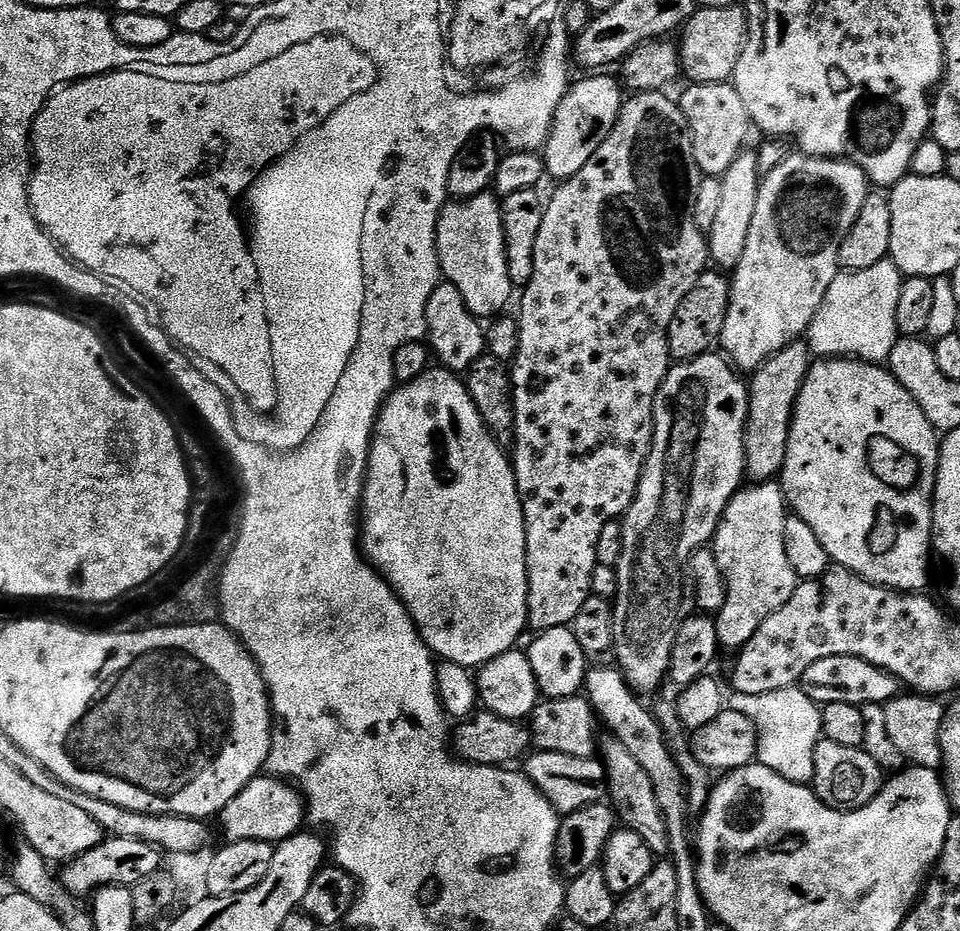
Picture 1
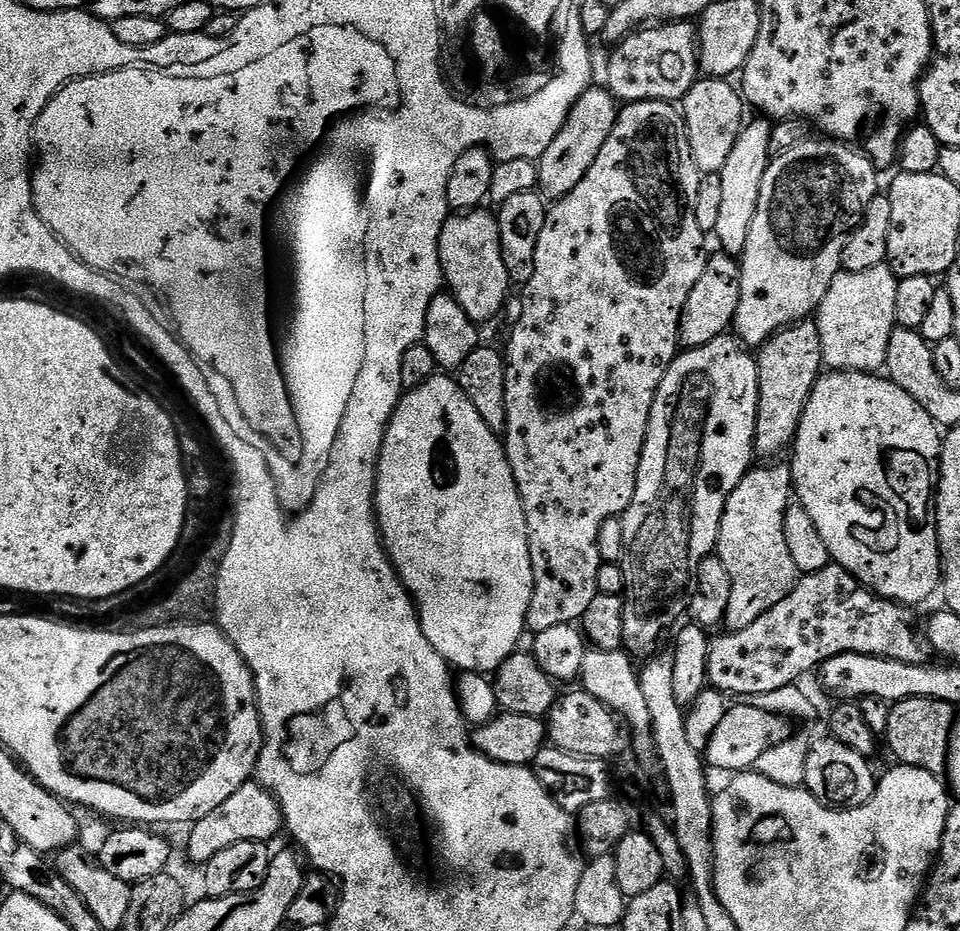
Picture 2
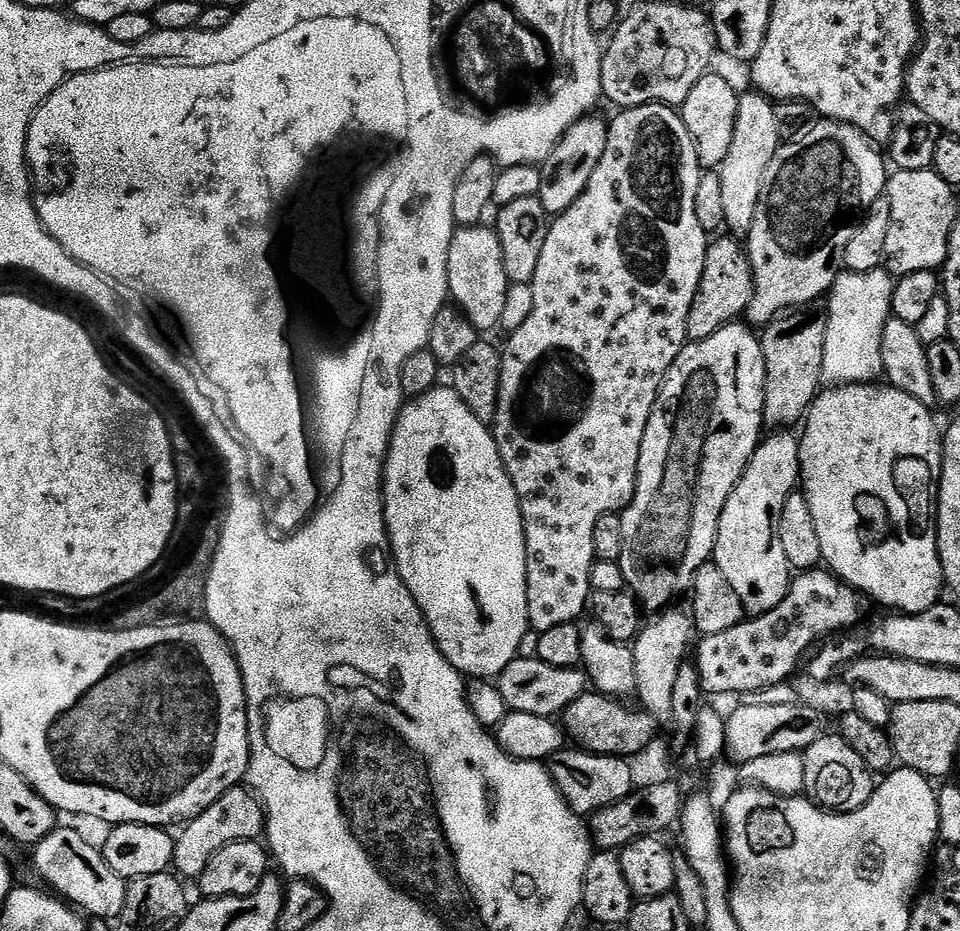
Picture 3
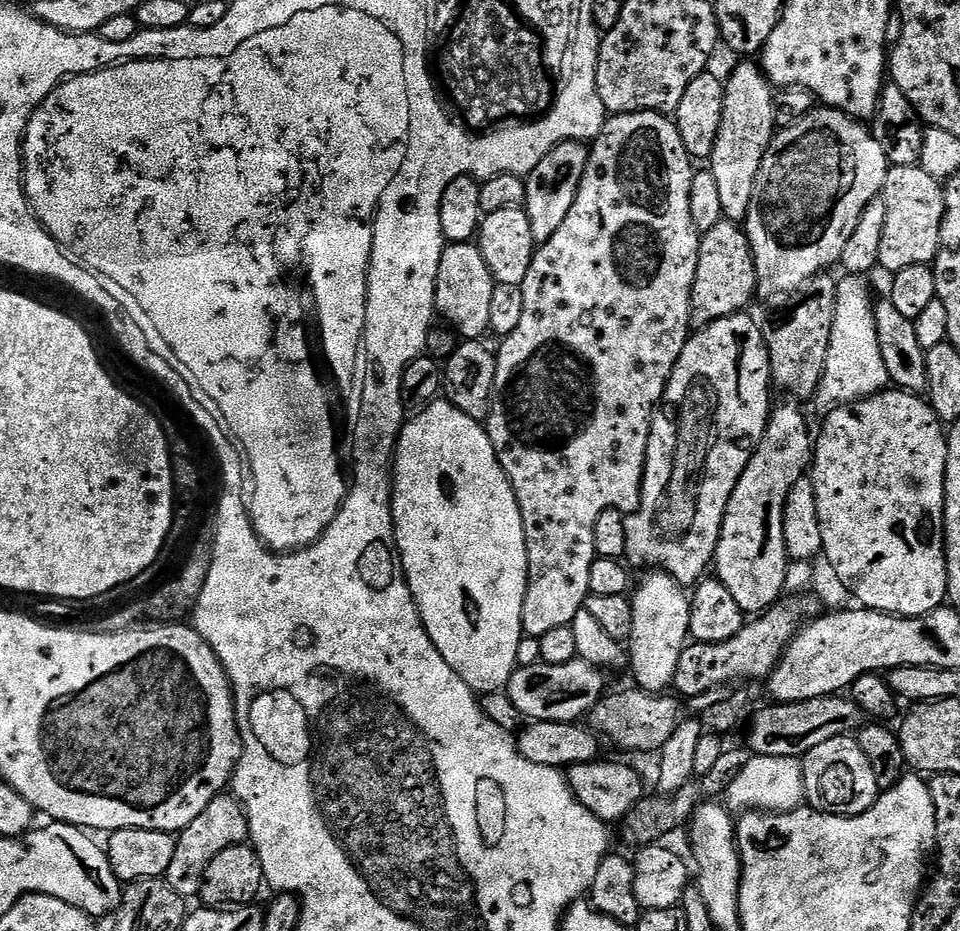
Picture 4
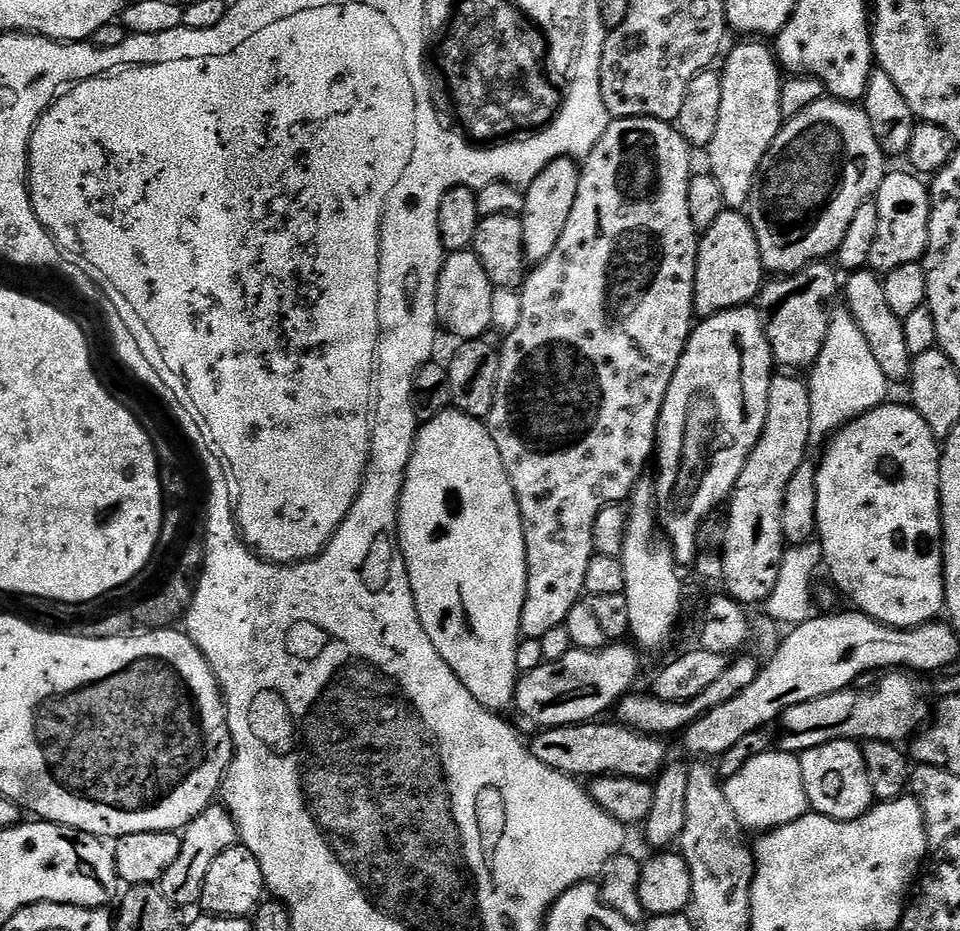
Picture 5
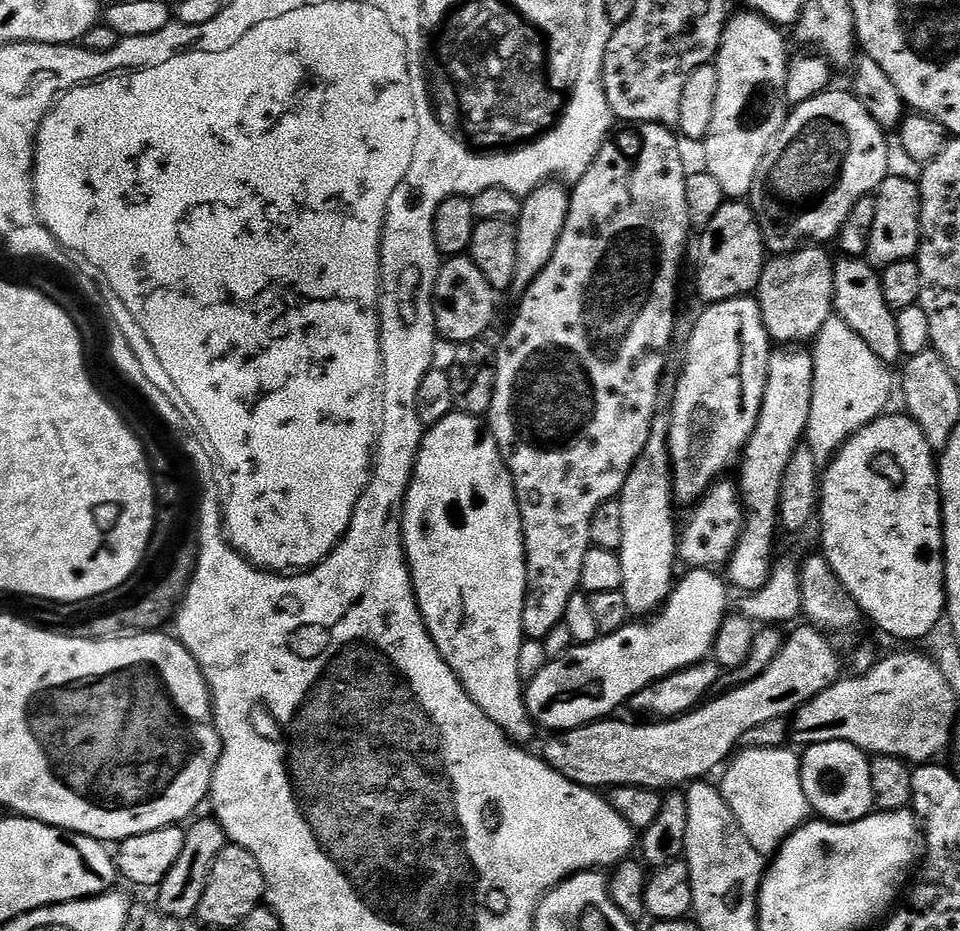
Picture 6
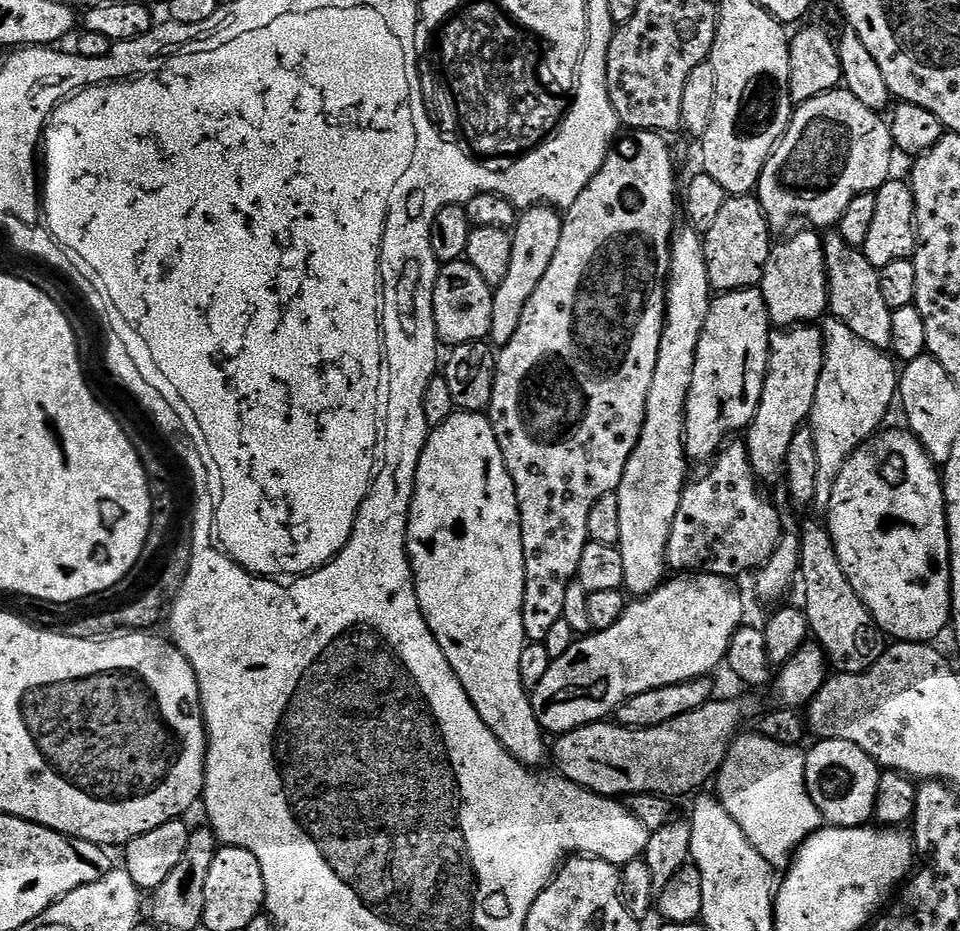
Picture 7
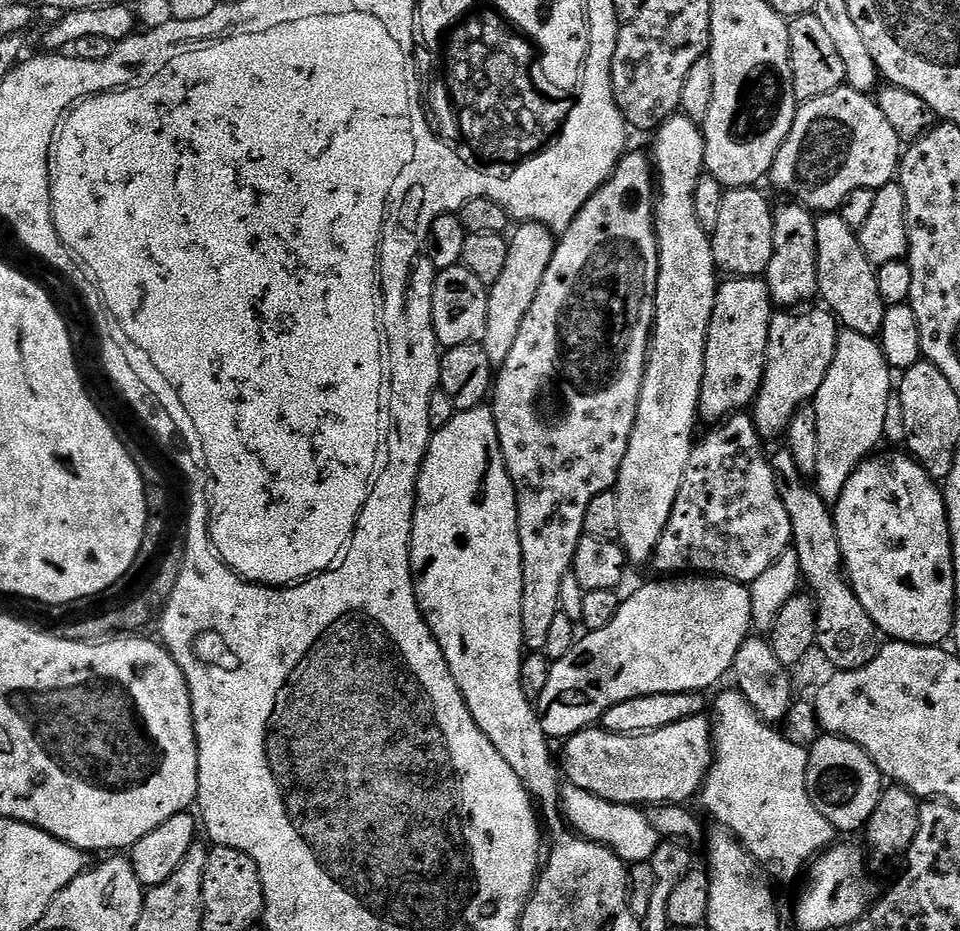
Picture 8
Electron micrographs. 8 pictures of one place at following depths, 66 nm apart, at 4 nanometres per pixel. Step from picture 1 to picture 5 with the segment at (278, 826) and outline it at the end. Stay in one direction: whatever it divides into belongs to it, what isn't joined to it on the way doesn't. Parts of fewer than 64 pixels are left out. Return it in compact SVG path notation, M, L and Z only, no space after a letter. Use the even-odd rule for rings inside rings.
M214 802L206 810L202 810L202 814L198 814L198 818L194 818L187 828L183 829L178 858L158 882L162 894L166 894L166 898L170 898L170 902L177 906L199 905L202 886L206 882L206 870L210 870L214 858L218 858L222 850L230 850L230 846L237 844L239 838L232 813L223 803Z

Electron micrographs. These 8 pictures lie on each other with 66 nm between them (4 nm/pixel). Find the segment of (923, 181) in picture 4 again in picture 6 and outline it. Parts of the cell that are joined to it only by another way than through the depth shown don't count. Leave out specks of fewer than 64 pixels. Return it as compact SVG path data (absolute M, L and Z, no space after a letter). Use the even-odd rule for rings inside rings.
M889 174L874 195L874 230L870 234L866 259L873 268L883 270L894 262L913 259L920 251L920 186L915 179Z

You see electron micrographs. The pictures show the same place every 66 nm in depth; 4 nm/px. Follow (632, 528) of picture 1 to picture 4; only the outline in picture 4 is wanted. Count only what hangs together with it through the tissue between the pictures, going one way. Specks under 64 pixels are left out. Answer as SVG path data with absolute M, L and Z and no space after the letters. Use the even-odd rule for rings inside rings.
M748 314L727 316L718 322L714 322L710 327L701 328L695 334L689 335L686 346L670 374L668 385L664 388L664 398L660 401L656 414L652 418L652 429L650 430L644 462L644 480L640 483L640 504L626 519L626 550L624 556L633 569L636 567L648 568L644 570L659 570L666 573L667 576L674 577L682 586L695 585L707 573L704 572L707 568L709 571L710 565L716 558L716 547L720 541L722 522L726 514L726 506L734 494L734 486L738 486L738 478L742 478L753 450L758 446L760 439L764 437L770 415L768 388L771 389L772 387L770 358L764 345L764 336L760 332L760 324L757 321L752 321Z

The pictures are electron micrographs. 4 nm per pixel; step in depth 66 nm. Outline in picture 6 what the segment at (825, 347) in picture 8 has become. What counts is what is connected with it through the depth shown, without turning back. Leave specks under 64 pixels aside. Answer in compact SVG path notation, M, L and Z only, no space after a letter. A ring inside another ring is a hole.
M780 346L773 351L771 358L768 360L768 381L764 387L764 401L762 402L762 410L760 417L756 423L756 429L751 438L748 439L747 446L744 447L742 459L739 461L738 469L740 468L740 476L738 475L738 483L740 486L740 497L744 499L744 511L746 519L744 522L744 533L740 535L738 546L734 550L731 560L726 565L726 571L732 575L731 583L741 588L740 592L749 594L759 591L760 588L766 586L768 577L771 575L774 565L774 557L772 558L772 547L776 544L776 528L778 532L778 521L780 519L780 495L782 494L782 480L786 478L786 468L790 466L790 458L796 453L797 448L801 447L802 441L805 439L808 423L810 422L810 398L814 390L814 358L811 351L804 346Z

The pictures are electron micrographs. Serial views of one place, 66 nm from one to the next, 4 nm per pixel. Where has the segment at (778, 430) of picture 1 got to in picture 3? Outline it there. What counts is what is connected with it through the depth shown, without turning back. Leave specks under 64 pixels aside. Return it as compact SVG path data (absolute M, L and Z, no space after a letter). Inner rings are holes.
M813 302L805 304L795 310L789 310L776 317L775 320L770 321L769 324L763 325L762 331L759 333L760 345L762 346L762 358L766 366L766 382L764 383L764 426L768 430L788 430L793 426L791 424L799 425L804 417L808 414L808 407L812 405L818 393L822 388L822 381L824 380L824 371L822 370L822 350L826 350L826 322L828 321L828 314L825 305L820 302Z

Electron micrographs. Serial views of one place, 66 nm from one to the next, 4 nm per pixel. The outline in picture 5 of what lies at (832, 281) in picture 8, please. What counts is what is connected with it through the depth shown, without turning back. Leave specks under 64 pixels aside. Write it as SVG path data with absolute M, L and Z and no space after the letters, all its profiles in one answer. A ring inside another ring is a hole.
M871 270L853 272L847 277L842 288L842 296L848 299L847 311L852 313L860 329L870 342L870 350L874 350L874 358L878 358L878 366L882 366L882 374L886 374L889 382L907 381L912 375L912 351L904 333L904 322L901 317L890 310L890 302L886 302L886 290L881 277Z

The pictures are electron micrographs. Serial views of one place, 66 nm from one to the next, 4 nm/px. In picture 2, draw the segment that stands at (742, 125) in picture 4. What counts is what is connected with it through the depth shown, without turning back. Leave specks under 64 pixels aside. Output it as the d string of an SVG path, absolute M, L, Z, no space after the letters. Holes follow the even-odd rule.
M756 119L760 120L754 121L753 124L752 121L745 123L738 142L734 142L730 158L726 158L726 166L722 166L719 173L722 178L722 203L714 236L715 239L720 239L719 247L735 257L739 257L746 246L746 237L750 235L750 222L754 222L754 210L758 210L758 190L762 186L762 178L773 155L770 150L773 125L767 119Z

